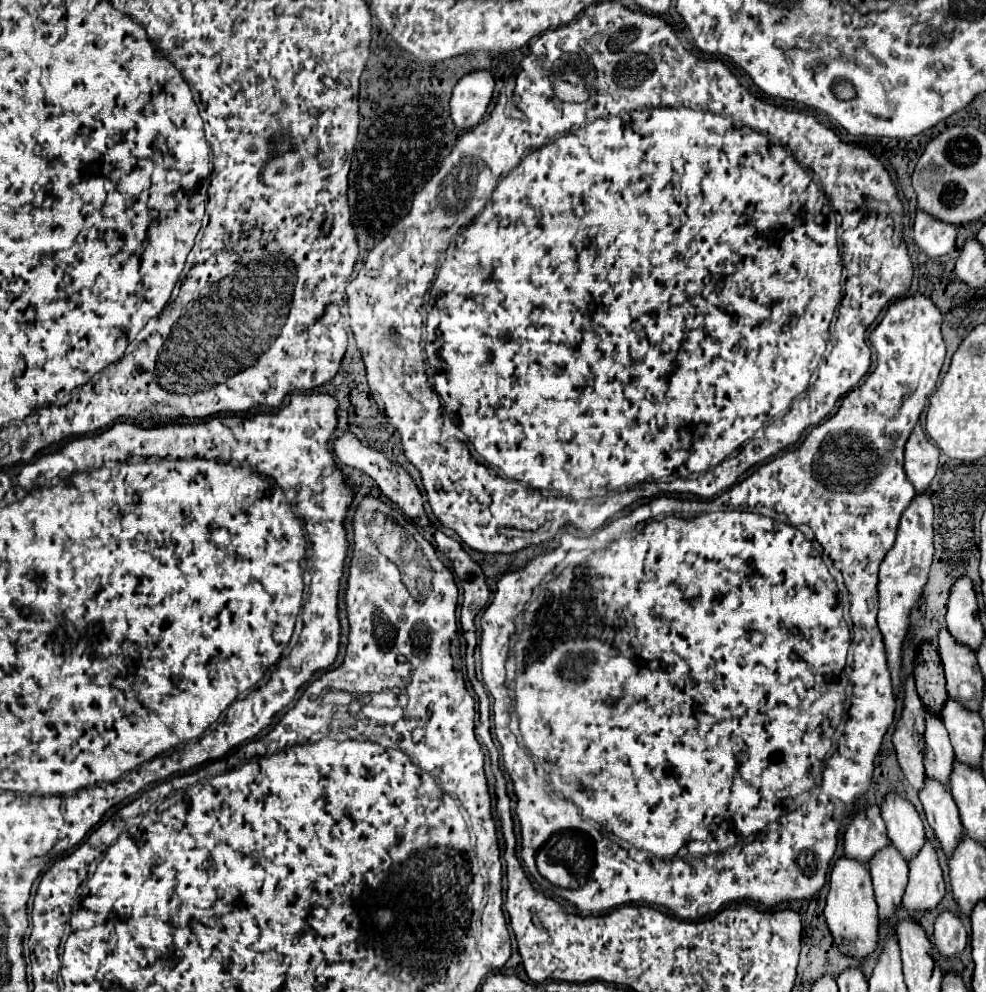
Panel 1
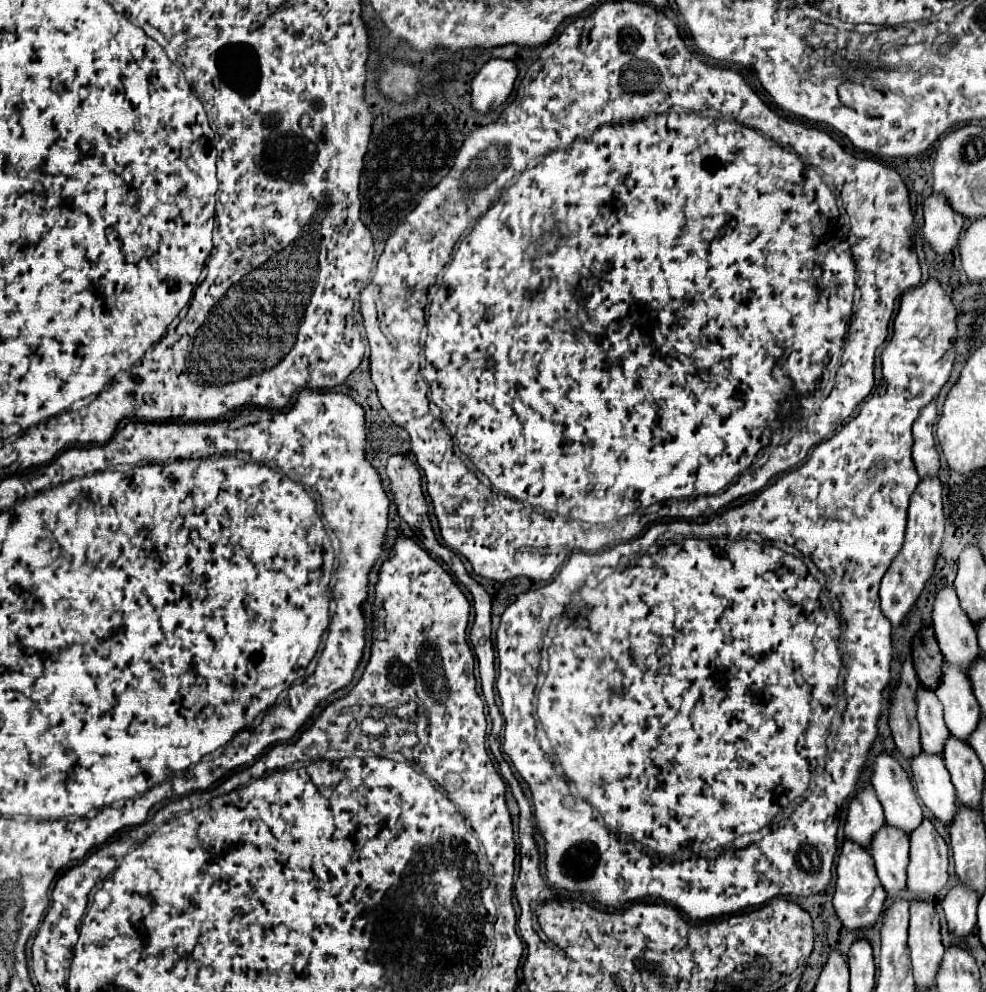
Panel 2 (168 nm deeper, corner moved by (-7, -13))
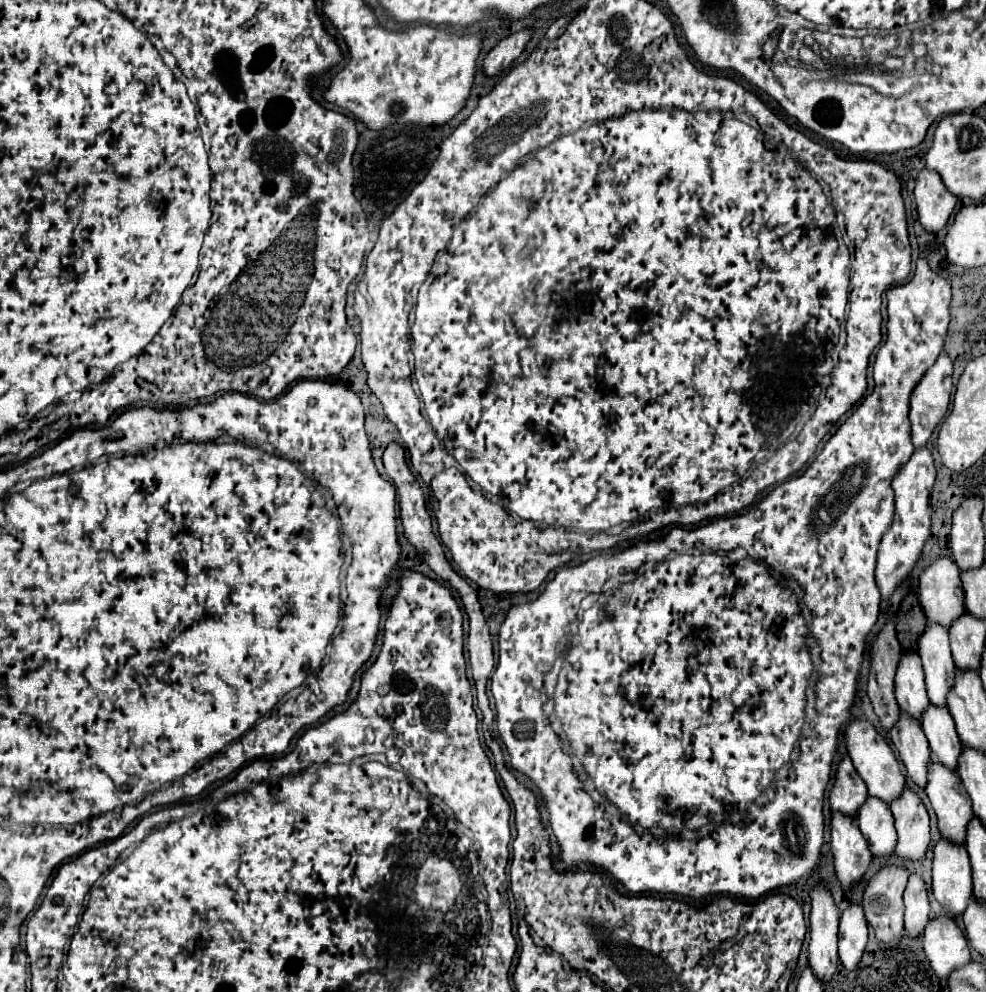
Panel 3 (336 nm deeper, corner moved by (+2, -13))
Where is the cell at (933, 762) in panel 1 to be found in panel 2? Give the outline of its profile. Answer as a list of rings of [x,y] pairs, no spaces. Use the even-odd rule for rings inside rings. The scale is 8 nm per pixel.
[[[923,686],[917,690],[917,720],[921,726],[921,744],[925,754],[929,756],[943,756],[943,748],[947,738],[951,736],[945,720],[943,720],[943,706],[935,694],[929,694]]]

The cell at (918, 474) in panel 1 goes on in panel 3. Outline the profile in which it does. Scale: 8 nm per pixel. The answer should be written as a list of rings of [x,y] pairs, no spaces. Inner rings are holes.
[[[942,350],[910,396],[912,444],[922,448],[944,418],[952,394],[952,360]]]

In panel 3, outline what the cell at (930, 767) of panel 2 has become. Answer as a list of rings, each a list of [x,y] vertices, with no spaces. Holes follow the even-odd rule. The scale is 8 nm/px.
[[[900,710],[898,722],[890,728],[890,740],[894,748],[898,750],[902,762],[906,764],[908,776],[920,788],[924,788],[926,774],[928,774],[928,762],[930,762],[930,748],[928,748],[928,740],[922,732],[920,722],[916,722],[916,718]]]

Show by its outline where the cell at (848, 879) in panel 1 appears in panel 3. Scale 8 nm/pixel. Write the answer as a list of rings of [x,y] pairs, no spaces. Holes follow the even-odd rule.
[[[832,812],[830,832],[832,832],[830,846],[834,854],[836,876],[842,888],[848,890],[856,882],[860,882],[862,874],[866,872],[872,860],[872,852],[862,832],[856,826],[856,818],[852,816],[846,816],[842,812]]]

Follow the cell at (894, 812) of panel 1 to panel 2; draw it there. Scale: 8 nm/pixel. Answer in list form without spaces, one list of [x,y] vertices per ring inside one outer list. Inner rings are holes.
[[[881,754],[873,766],[871,784],[885,810],[889,826],[903,830],[907,836],[923,822],[923,810],[913,792],[907,772],[889,756]]]

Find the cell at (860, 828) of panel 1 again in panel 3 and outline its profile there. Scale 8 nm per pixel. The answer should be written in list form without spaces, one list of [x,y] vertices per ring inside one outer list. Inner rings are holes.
[[[844,756],[838,762],[836,782],[834,782],[830,796],[828,796],[832,810],[838,810],[838,812],[848,814],[848,816],[856,816],[856,812],[864,804],[866,796],[868,796],[868,792],[866,792],[864,780],[854,770],[850,758]]]

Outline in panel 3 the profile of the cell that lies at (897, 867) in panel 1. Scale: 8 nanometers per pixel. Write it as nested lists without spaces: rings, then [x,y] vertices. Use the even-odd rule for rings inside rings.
[[[868,796],[858,810],[856,822],[860,826],[860,832],[868,840],[870,852],[874,856],[892,854],[896,846],[896,830],[894,830],[894,818],[888,804],[884,804],[876,796]]]

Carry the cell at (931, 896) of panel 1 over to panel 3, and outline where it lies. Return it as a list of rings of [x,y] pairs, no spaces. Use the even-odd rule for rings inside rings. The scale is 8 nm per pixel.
[[[906,786],[900,798],[890,802],[890,810],[894,814],[894,826],[898,832],[898,856],[910,860],[924,858],[930,844],[930,824],[920,796],[910,786]]]

